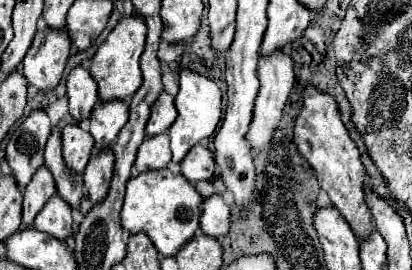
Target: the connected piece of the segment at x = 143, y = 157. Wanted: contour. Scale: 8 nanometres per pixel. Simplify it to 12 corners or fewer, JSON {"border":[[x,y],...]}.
{"border":[[168,133],[146,137],[136,169],[164,169],[170,163]]}

